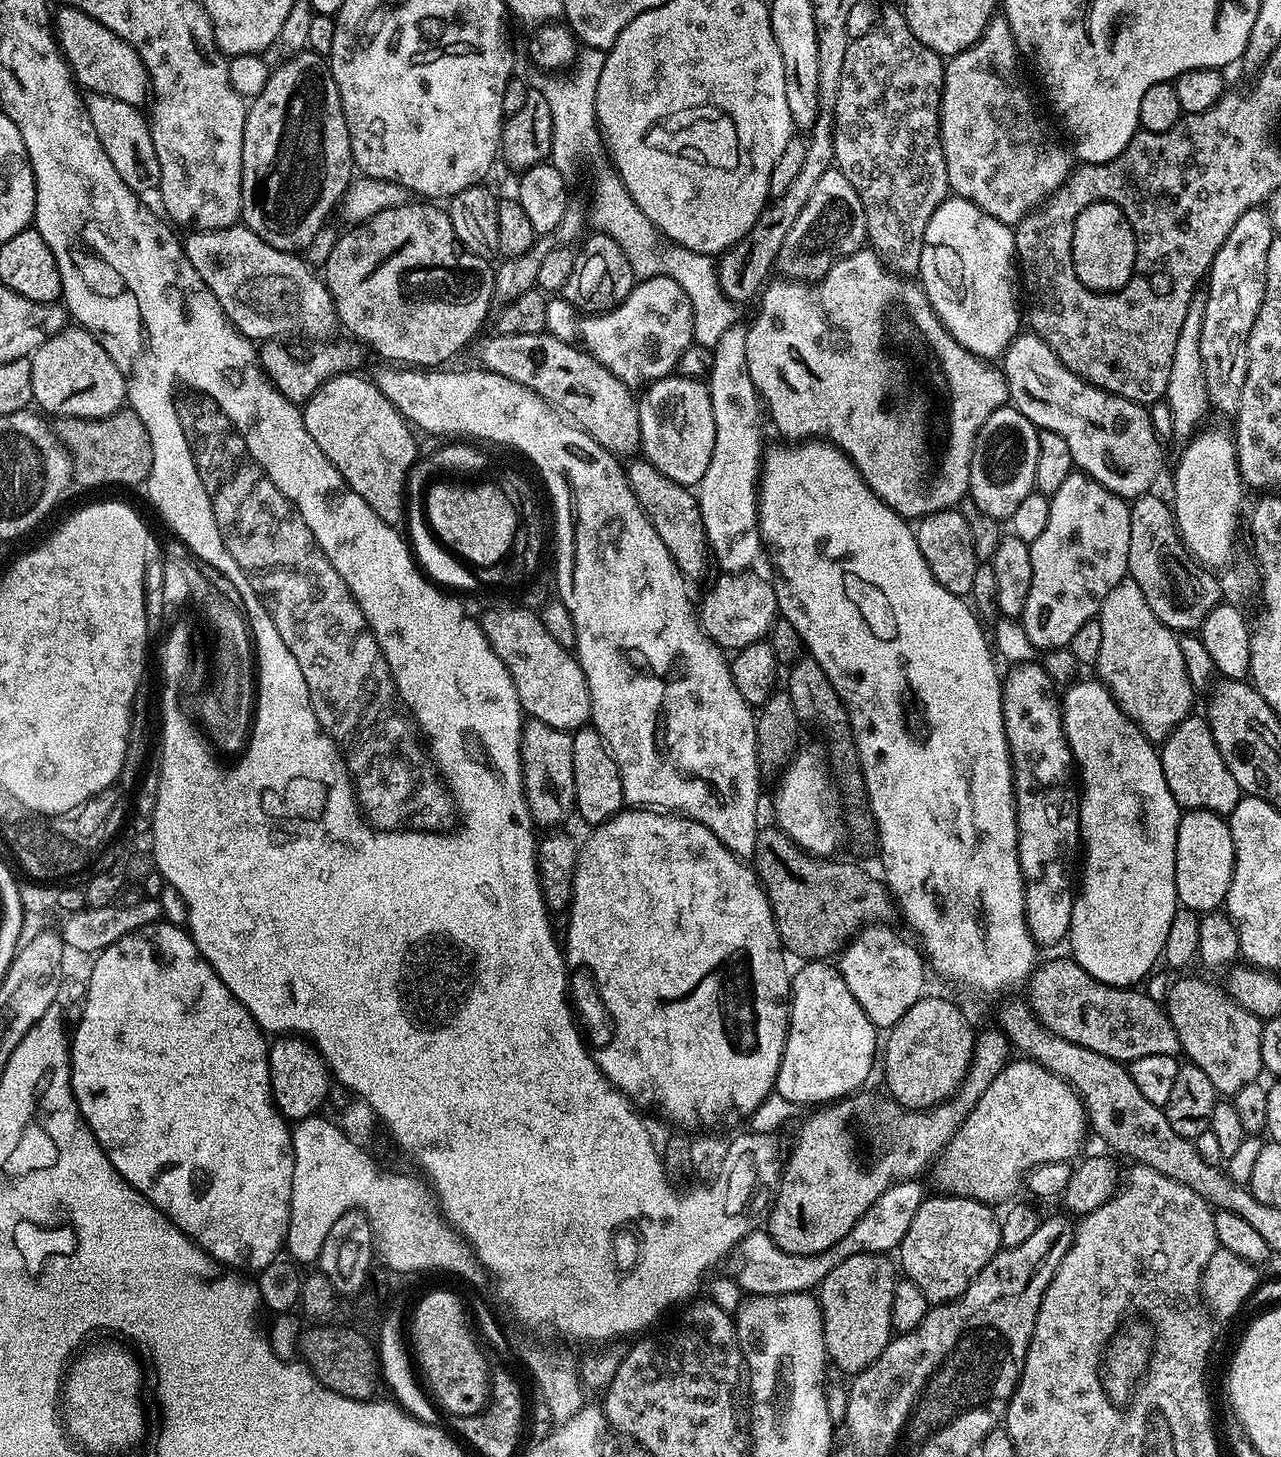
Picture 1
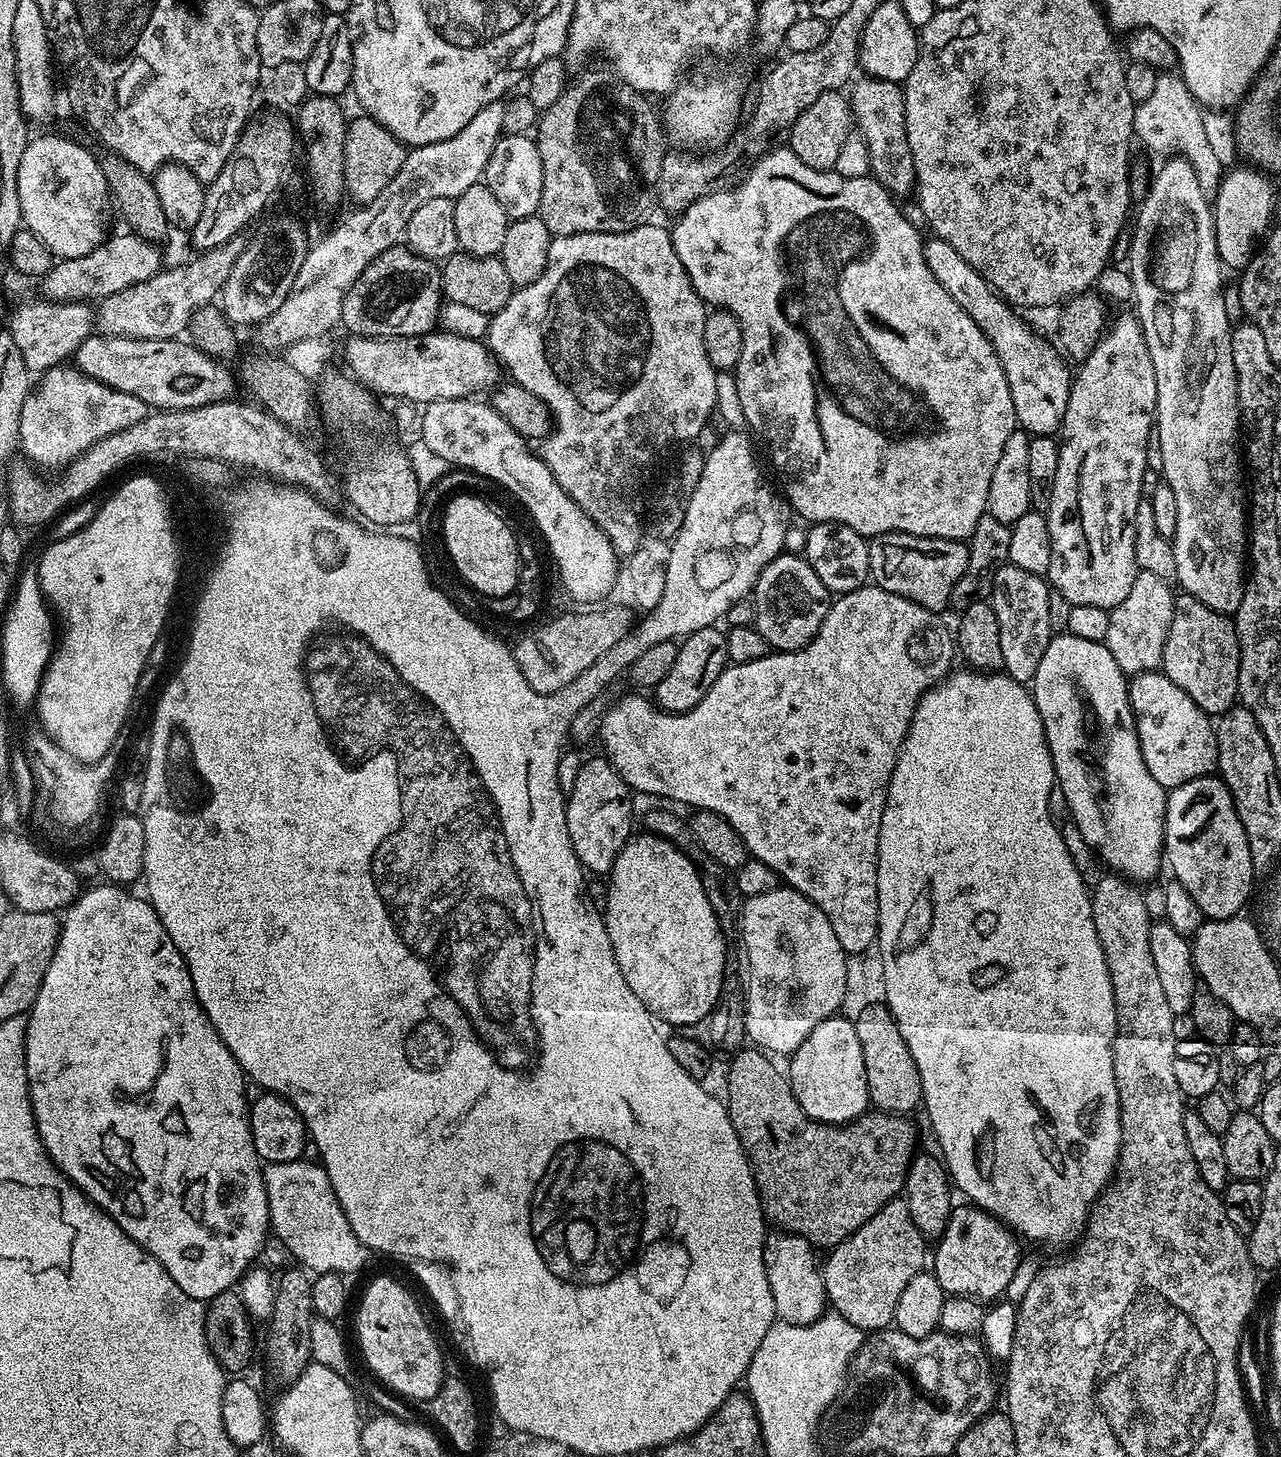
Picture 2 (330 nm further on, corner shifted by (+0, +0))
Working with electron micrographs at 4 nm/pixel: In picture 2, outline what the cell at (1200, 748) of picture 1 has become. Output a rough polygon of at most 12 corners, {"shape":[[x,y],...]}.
{"shape":[[1160,670],[1128,697],[1165,790],[1217,771],[1213,721]]}

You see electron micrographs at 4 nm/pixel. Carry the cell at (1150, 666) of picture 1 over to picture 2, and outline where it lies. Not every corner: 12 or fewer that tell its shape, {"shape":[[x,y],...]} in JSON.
{"shape":[[1137,571],[1104,643],[1126,674],[1154,672],[1174,618],[1169,581]]}

